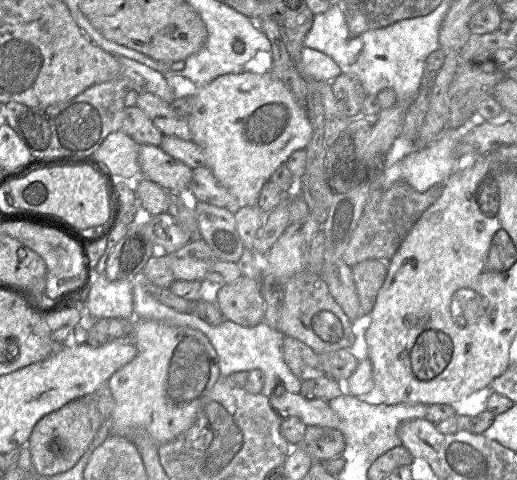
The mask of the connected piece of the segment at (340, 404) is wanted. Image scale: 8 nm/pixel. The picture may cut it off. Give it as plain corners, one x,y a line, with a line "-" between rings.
349,393
328,402
331,409
340,420
339,428
346,444
364,444
368,447
371,462
375,461
388,450
400,446
398,428
405,421
411,419
425,419
428,406
422,403
400,403
387,405
376,399
374,401
360,401

